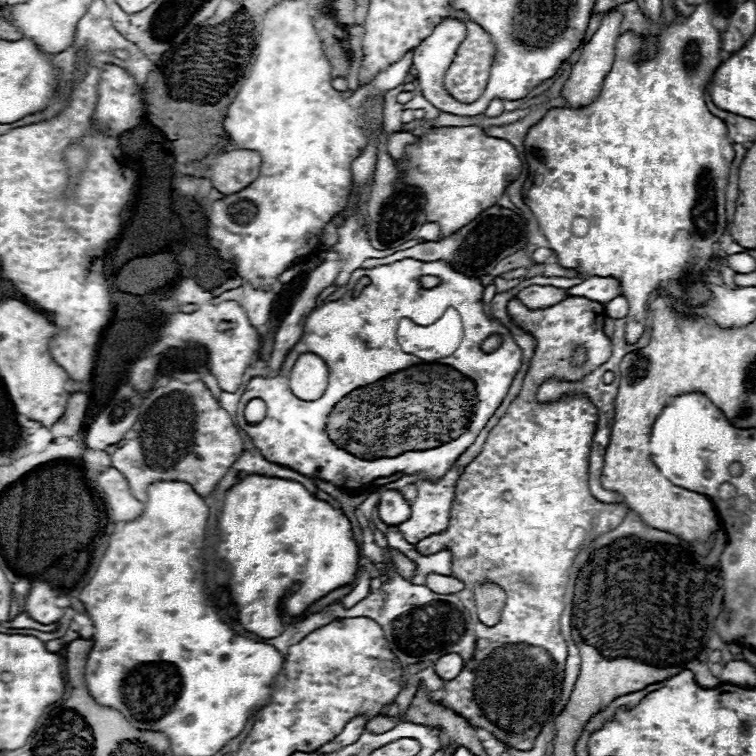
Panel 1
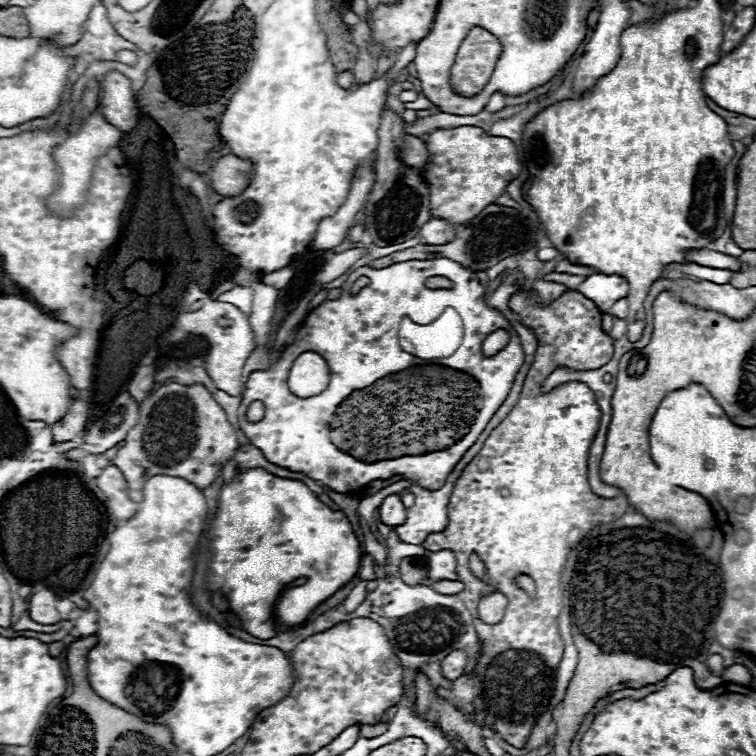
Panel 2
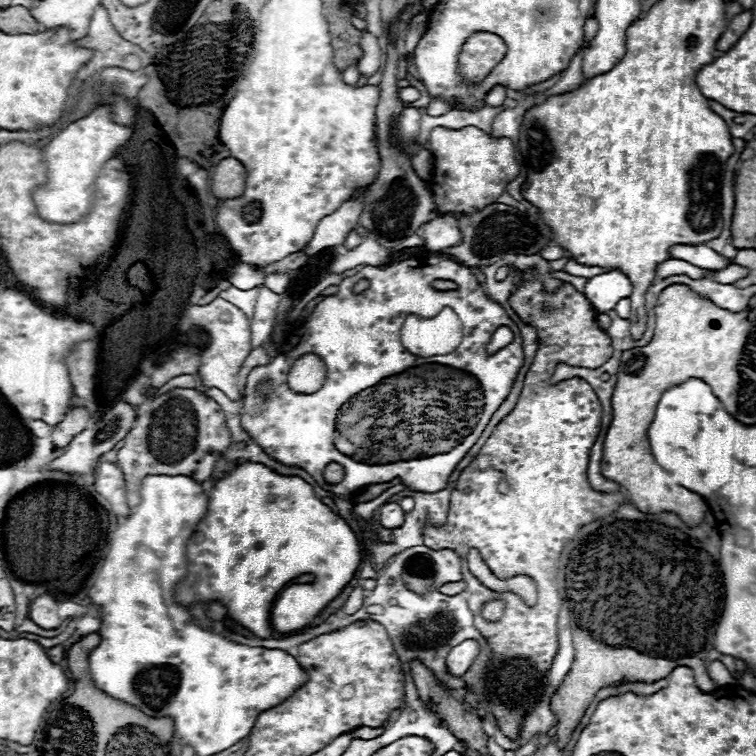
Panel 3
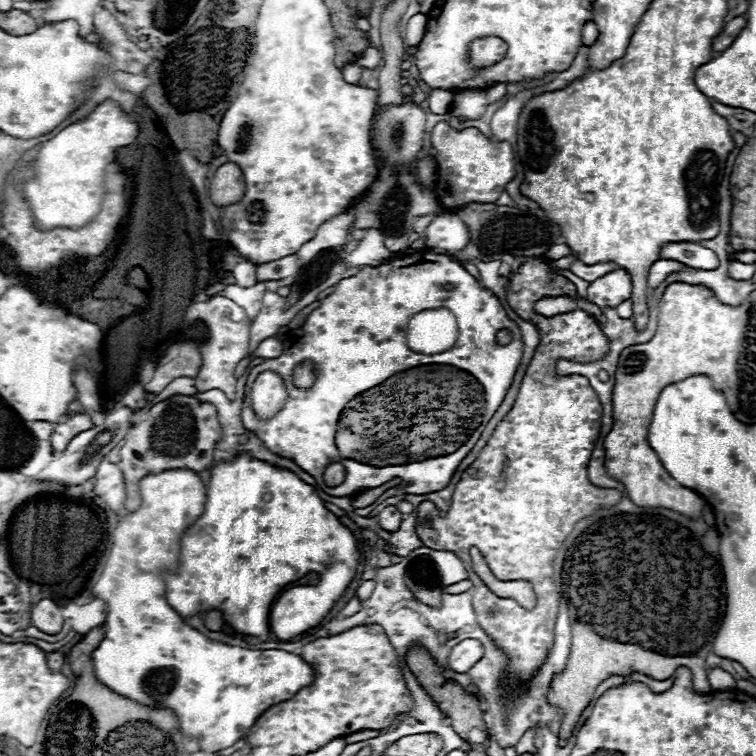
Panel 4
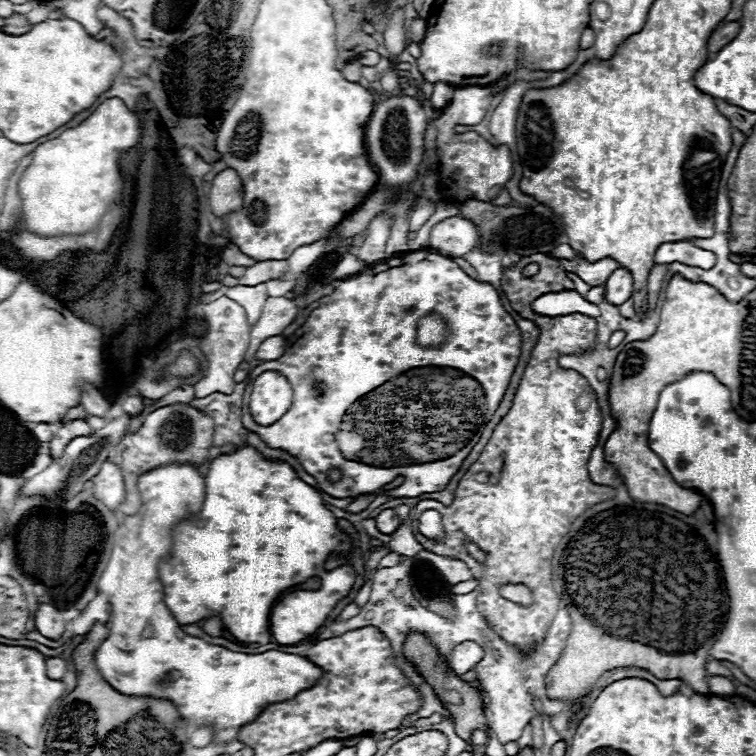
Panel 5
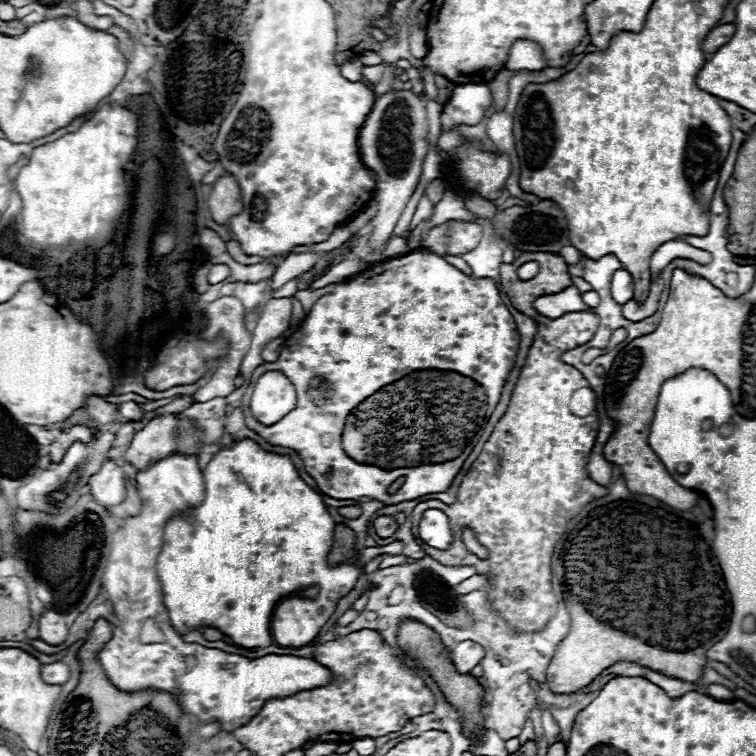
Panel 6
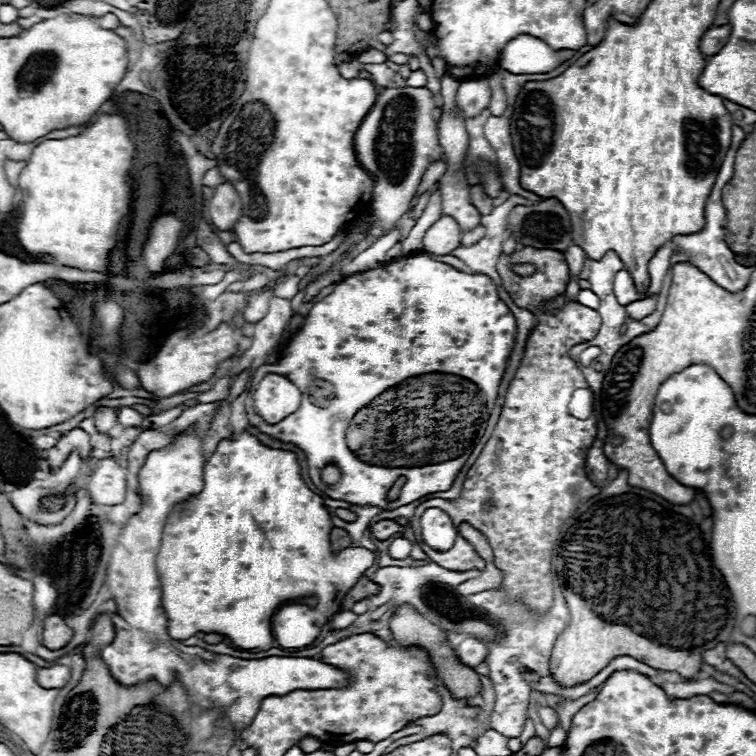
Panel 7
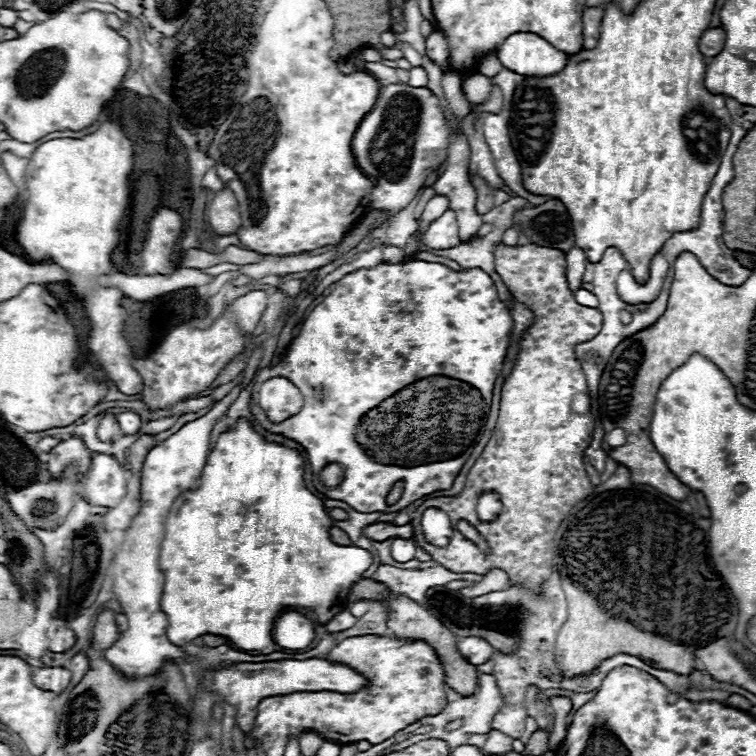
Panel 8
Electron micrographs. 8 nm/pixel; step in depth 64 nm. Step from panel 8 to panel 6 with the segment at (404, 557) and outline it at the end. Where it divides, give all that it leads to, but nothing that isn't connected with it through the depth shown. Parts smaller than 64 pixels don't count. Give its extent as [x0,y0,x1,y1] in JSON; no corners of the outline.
[158,438,402,648]

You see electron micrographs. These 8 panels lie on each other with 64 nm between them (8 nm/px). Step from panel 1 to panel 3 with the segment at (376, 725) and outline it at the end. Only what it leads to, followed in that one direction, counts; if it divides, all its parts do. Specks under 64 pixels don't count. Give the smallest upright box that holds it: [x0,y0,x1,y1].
[354,726,384,740]

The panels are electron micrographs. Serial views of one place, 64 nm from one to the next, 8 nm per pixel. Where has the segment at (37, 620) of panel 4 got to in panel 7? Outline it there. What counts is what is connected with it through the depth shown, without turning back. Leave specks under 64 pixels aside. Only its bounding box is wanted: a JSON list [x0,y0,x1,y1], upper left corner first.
[44,614,72,650]

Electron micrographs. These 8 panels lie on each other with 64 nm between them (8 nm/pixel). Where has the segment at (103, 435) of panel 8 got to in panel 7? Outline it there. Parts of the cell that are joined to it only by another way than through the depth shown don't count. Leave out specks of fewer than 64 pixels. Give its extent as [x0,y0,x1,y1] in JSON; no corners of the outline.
[92,406,116,434]

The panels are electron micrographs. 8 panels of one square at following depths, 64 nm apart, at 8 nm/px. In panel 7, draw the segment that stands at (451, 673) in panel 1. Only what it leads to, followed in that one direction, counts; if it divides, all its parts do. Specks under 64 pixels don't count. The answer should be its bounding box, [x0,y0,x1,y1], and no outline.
[456,638,488,668]

